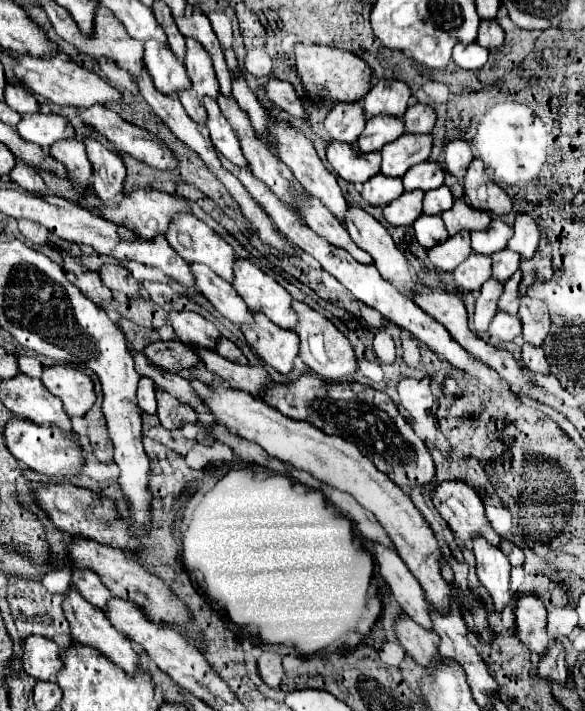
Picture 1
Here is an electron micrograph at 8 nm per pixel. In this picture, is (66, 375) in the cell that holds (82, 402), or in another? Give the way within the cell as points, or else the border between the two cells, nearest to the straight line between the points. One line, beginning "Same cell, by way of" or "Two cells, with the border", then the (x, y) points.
Same cell, by way of (74, 389)

